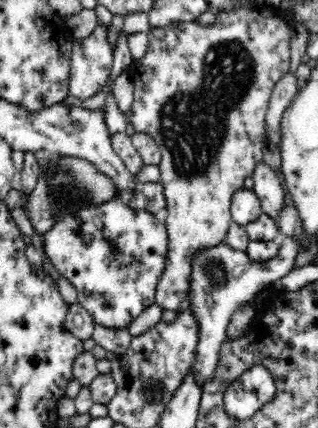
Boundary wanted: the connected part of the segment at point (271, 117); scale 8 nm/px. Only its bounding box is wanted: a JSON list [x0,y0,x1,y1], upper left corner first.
[265,73,298,144]

